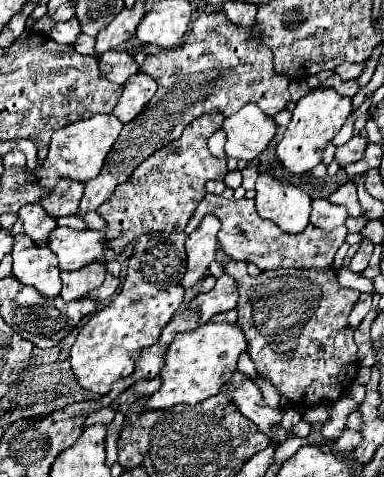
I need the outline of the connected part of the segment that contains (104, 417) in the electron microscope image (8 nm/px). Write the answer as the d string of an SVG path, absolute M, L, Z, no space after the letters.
M101 408L99 412L93 412L93 414L89 414L87 418L85 418L85 424L83 426L93 426L93 424L109 424L111 420L113 420L113 416L115 416L115 412L111 410L111 408Z

